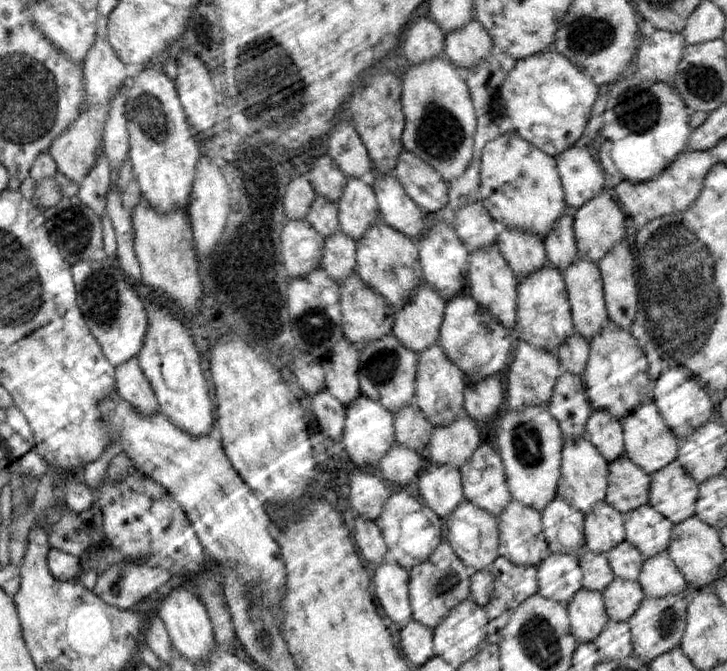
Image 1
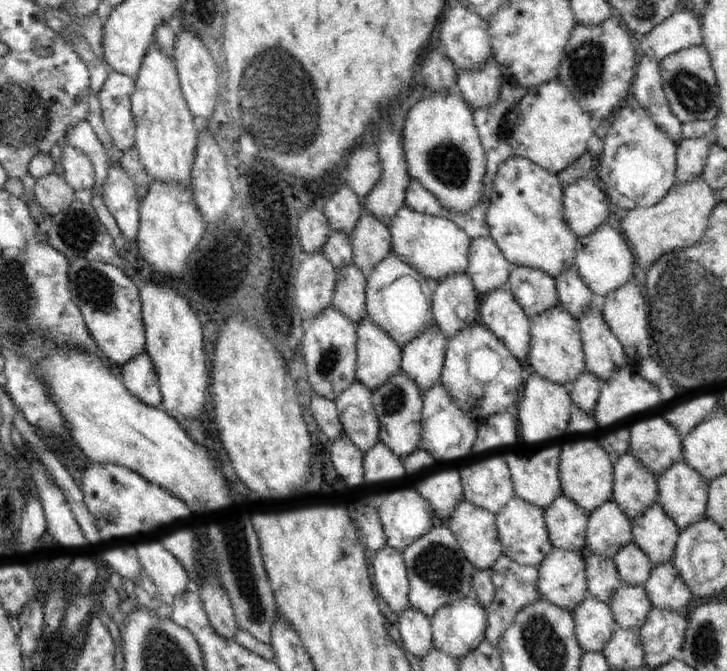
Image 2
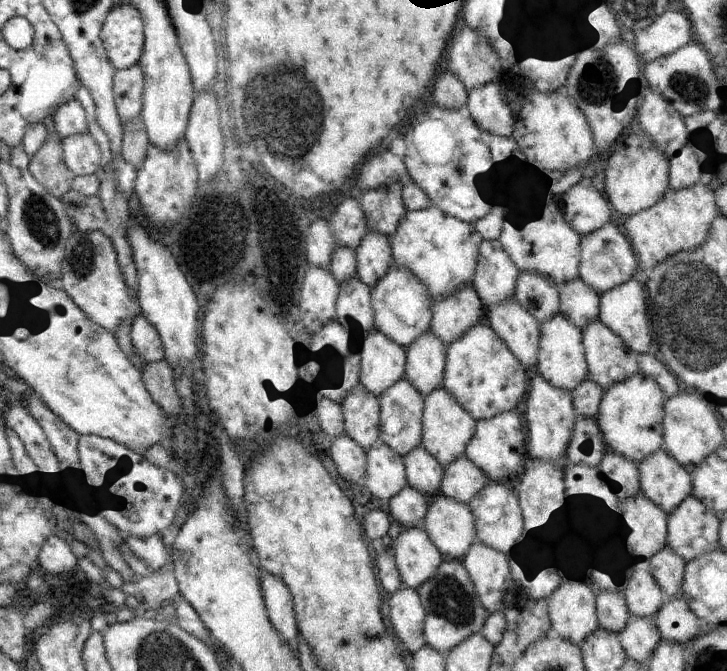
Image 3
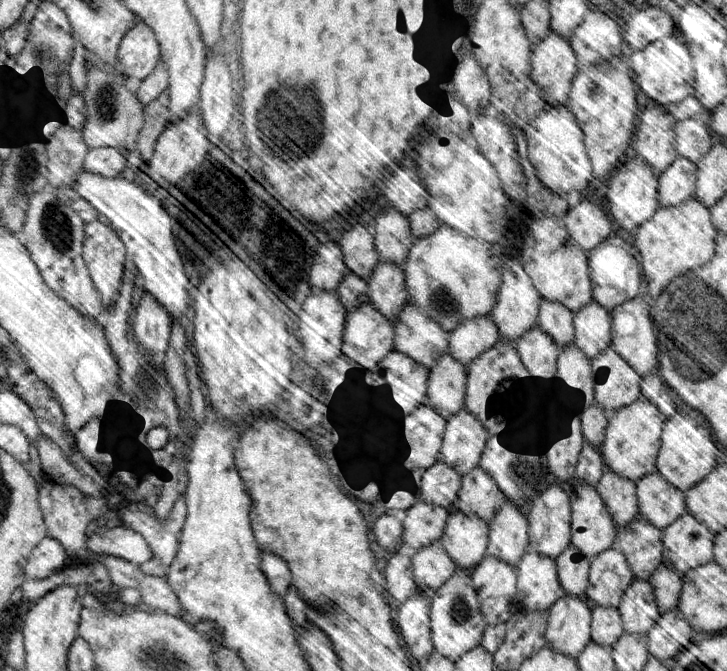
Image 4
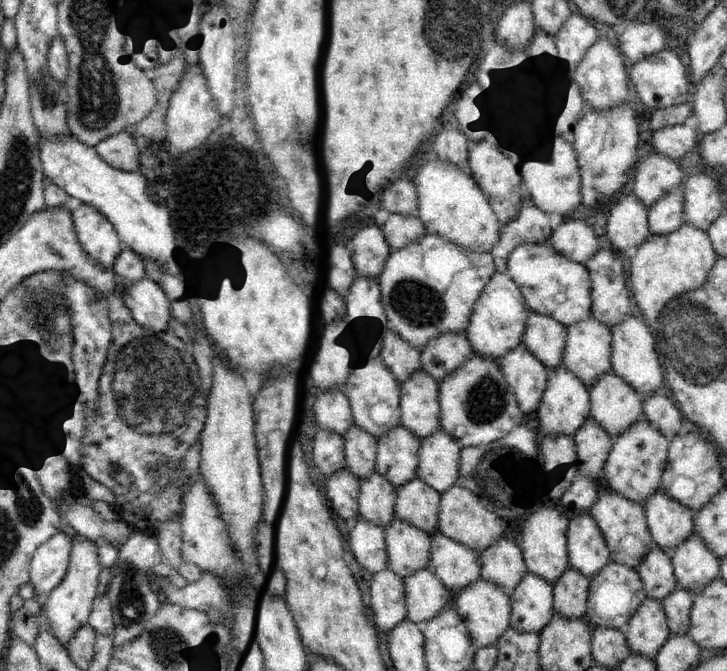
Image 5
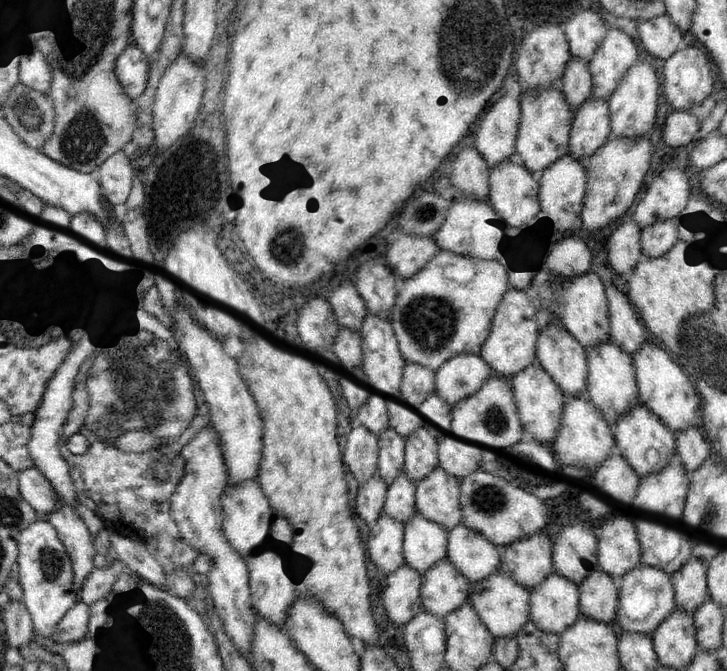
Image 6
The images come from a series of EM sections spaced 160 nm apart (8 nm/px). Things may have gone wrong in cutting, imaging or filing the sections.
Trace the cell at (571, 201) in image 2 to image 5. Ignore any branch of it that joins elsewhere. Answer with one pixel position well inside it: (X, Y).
(574, 240)

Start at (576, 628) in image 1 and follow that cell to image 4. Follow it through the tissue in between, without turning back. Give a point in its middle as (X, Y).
(595, 665)

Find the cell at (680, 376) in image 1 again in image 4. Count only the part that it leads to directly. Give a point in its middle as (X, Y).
(686, 454)

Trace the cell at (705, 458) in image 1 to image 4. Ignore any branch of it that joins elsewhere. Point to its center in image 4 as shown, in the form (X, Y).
(716, 501)

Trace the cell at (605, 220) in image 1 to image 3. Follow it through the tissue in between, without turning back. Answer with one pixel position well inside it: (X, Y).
(606, 260)

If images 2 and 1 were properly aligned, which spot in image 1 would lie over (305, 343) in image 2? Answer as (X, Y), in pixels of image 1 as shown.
(300, 322)

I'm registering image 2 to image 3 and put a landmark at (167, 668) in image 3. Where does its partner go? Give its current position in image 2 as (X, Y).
(162, 649)

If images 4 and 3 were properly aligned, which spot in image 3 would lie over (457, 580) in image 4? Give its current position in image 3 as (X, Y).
(453, 587)

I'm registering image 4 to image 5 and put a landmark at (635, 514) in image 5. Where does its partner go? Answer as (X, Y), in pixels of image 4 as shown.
(632, 514)

